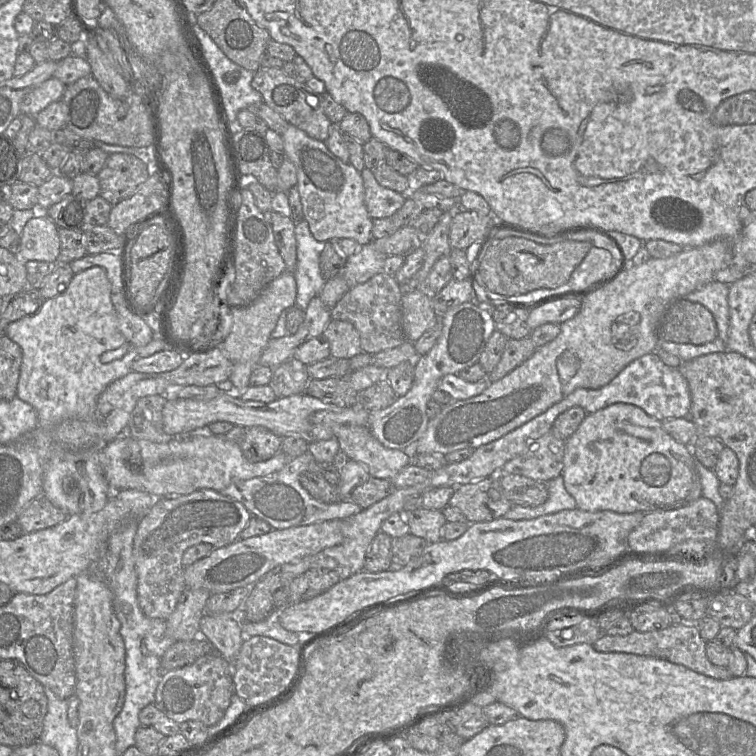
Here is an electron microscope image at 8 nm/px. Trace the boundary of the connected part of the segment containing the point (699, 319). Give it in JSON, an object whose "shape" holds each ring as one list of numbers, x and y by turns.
{"shape":[[680,298,665,311,658,337,675,343,702,345,718,336,713,314,702,304]]}

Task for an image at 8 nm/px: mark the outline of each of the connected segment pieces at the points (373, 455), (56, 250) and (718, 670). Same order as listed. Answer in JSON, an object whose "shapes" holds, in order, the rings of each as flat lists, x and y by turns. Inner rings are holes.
{"shapes":[[[341,425,333,430,339,448,350,460,362,464,371,477,391,479,412,462,412,454,383,446,368,426]],[[47,214,30,219,20,234,18,255,23,261,57,262,61,248,58,231]],[[683,622,657,631,639,632,633,630,628,635,612,636,602,633,592,646,598,652,622,652,664,659,715,679,728,680,734,677,727,667,714,665,709,661,706,655,706,644,707,642,700,635,697,624]]]}

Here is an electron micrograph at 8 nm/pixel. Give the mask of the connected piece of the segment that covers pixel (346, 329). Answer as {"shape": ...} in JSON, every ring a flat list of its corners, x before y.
{"shape":[[331,319,322,335,330,344,332,357,350,359,362,352,358,331,350,322]]}

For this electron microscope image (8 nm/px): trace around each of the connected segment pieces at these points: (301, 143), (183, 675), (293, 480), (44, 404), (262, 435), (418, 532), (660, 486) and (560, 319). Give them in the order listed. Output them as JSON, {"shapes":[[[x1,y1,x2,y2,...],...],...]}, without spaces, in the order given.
{"shapes":[[[289,124,281,134,284,155,296,168,297,189,303,209,303,217,313,237,320,242,351,238,359,246,372,241,373,219,365,205,365,191,361,172,351,163,345,163,327,148,324,141,308,136]],[[212,652,192,664,164,673,156,690,154,704,179,724,198,720,210,727,223,718,233,694,233,666,217,652]],[[309,451,289,459,278,472,268,476,232,482,220,493,242,503,252,517,264,520,273,530,310,525,321,521,345,520,362,510,359,505,349,499,325,503,313,498,299,480,300,475,306,471,321,472,321,464,315,461]],[[94,266,74,274,67,289,60,295,44,300,35,314,7,326,5,335,22,350,16,396,35,408,39,427,53,429,66,419,95,419,97,401,102,392,112,382,132,371,132,362,138,357,137,348,126,340,118,328,111,295,111,284,105,269]],[[252,426,246,428,245,437,239,445,248,461,262,462,280,452,282,439,262,426]],[[420,508,402,513,411,534,425,539,428,544,439,542,442,539,442,529,447,521,441,510]],[[615,403,587,413,578,429,565,442,563,463,561,474,565,488,575,499,577,508,584,511,649,513,686,505,702,496,700,476,691,447,677,442,664,430,661,421,632,404]],[[582,296,549,302,529,311,528,325,532,330,545,323,563,323,573,318,580,310]]]}

